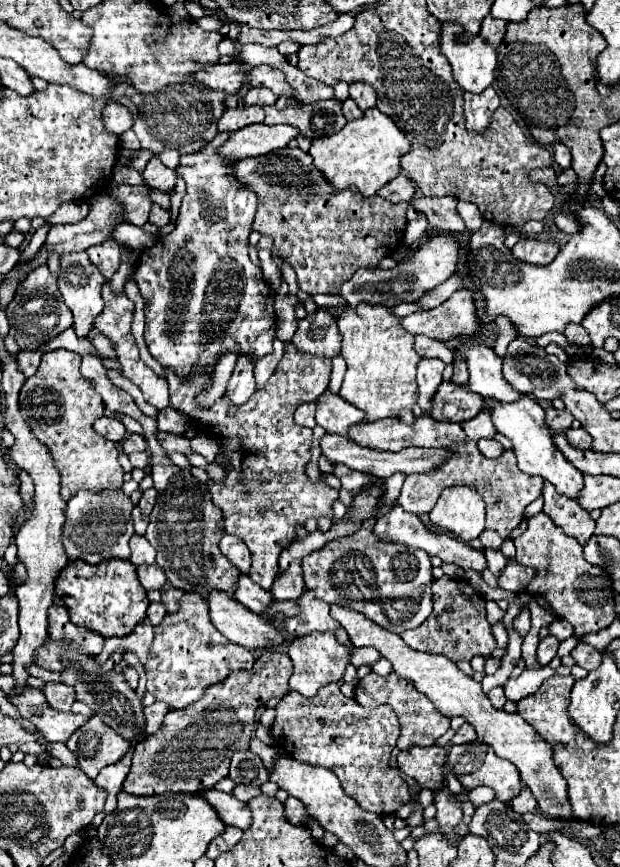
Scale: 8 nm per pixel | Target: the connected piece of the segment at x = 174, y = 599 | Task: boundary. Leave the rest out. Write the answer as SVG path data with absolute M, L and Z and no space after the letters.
M169 582L165 584L165 588L161 588L161 602L167 608L167 614L175 614L181 606L181 596L185 592L181 592L179 588L173 588Z

